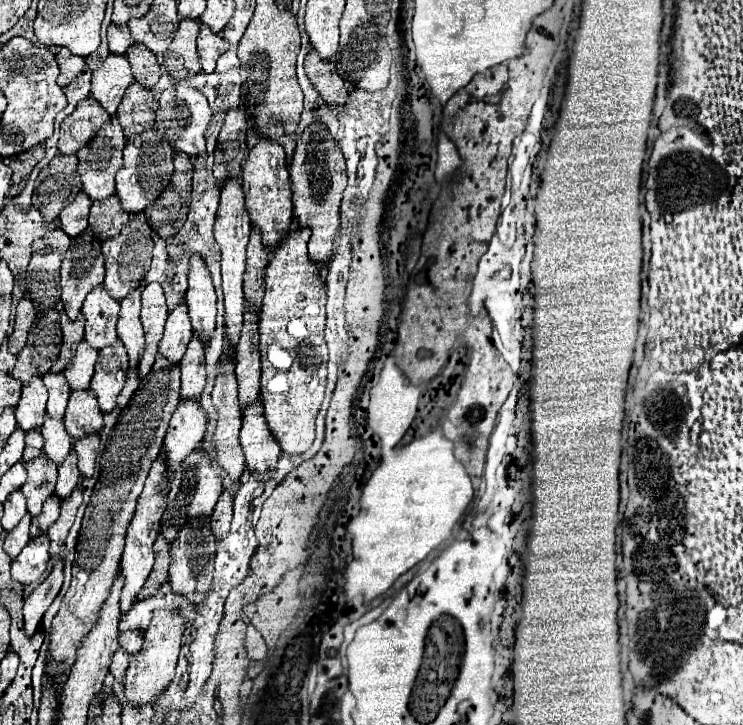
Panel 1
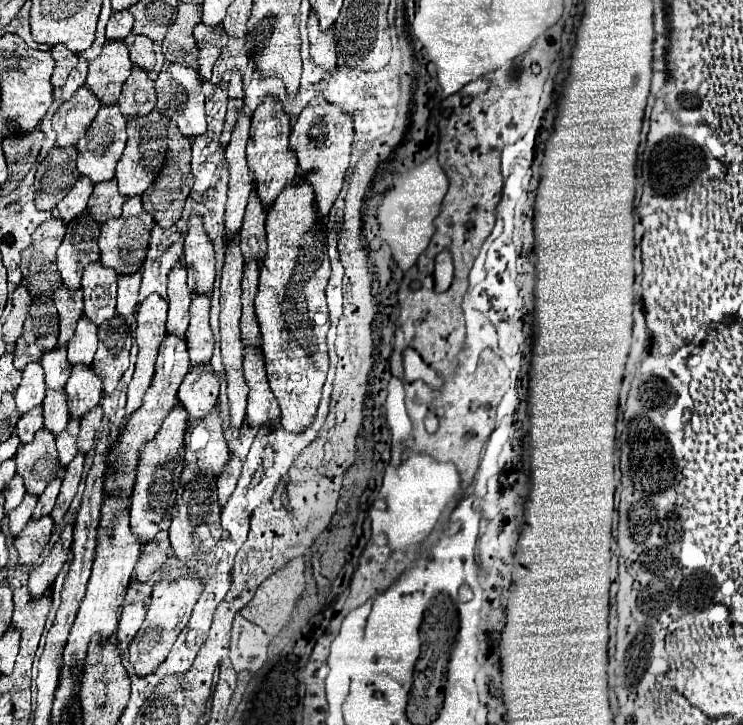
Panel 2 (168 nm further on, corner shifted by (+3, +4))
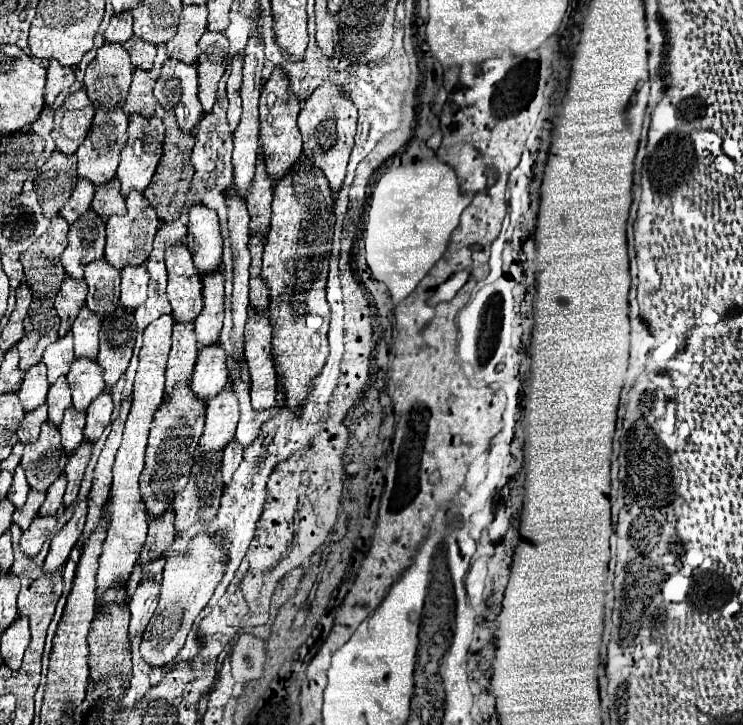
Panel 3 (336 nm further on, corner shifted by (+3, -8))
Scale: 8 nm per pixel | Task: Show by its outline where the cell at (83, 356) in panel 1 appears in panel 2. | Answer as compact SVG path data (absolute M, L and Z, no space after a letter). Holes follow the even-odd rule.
M85 316L77 322L75 334L67 344L67 358L69 364L83 364L89 366L93 362L97 350L97 328L93 328L93 324L89 320L85 320Z

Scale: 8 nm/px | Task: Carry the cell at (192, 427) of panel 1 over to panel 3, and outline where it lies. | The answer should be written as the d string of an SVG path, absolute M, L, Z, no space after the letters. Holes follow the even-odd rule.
M219 342L203 348L197 356L191 388L201 400L211 400L227 384L227 354Z

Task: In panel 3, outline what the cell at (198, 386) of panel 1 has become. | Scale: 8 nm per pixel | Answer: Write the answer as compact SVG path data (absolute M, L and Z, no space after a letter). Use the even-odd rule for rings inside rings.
M221 268L207 274L203 278L203 310L195 318L195 334L197 334L197 348L205 348L207 344L215 344L223 326L223 304L225 304L225 274Z

